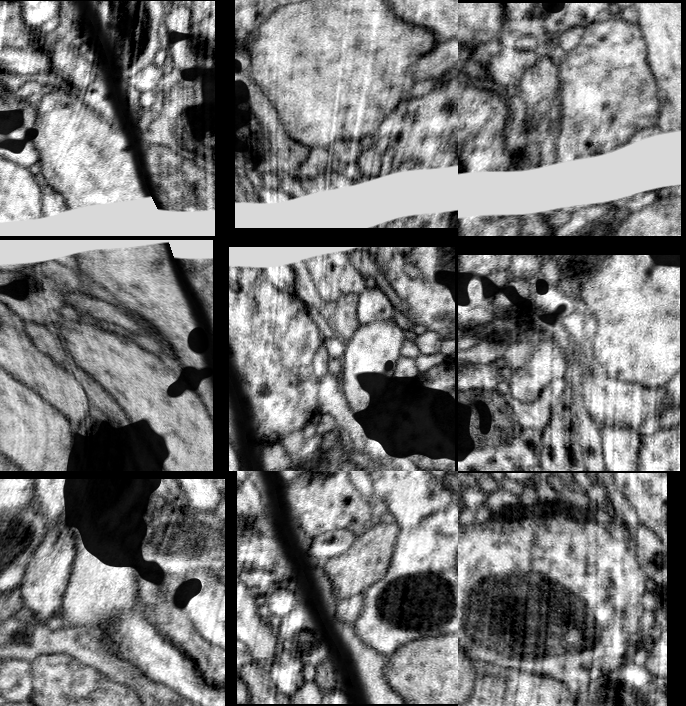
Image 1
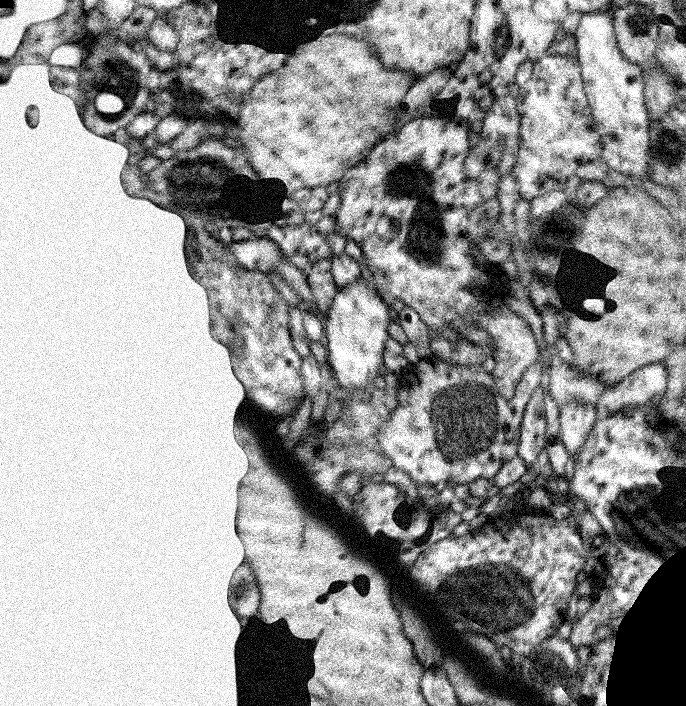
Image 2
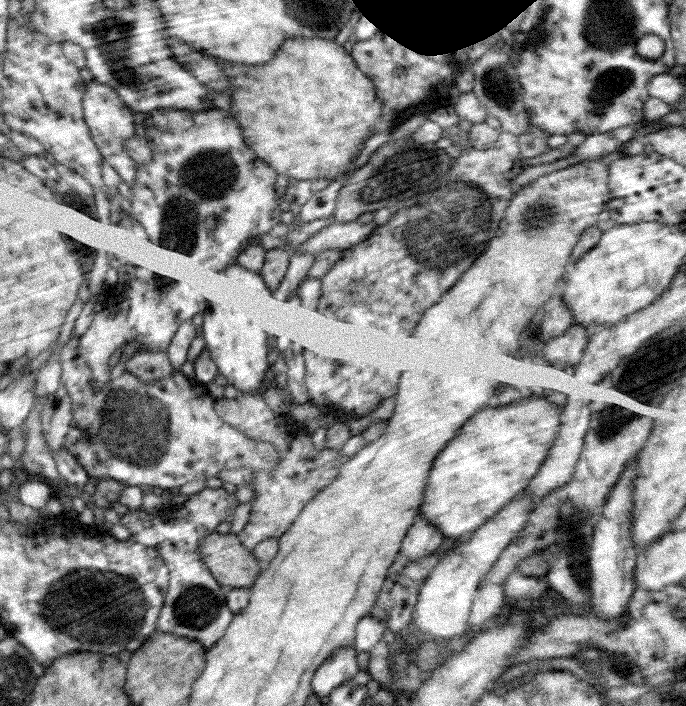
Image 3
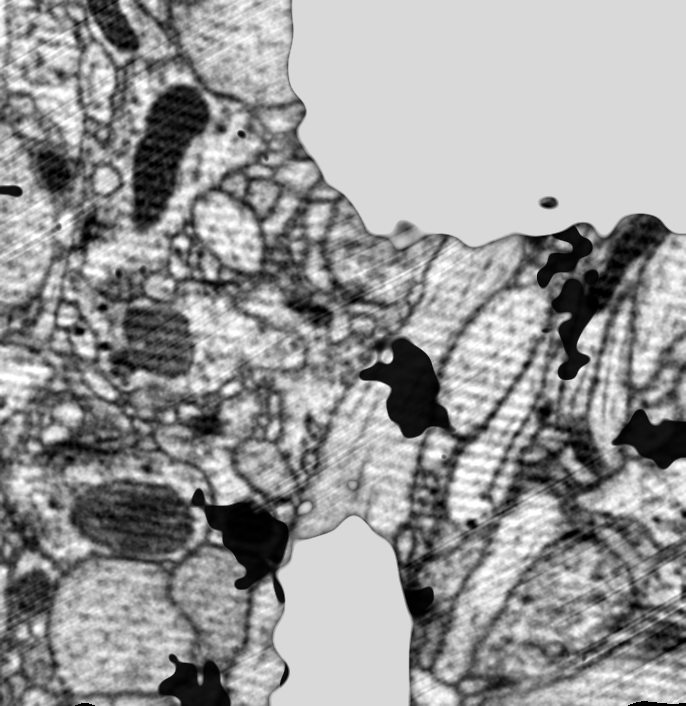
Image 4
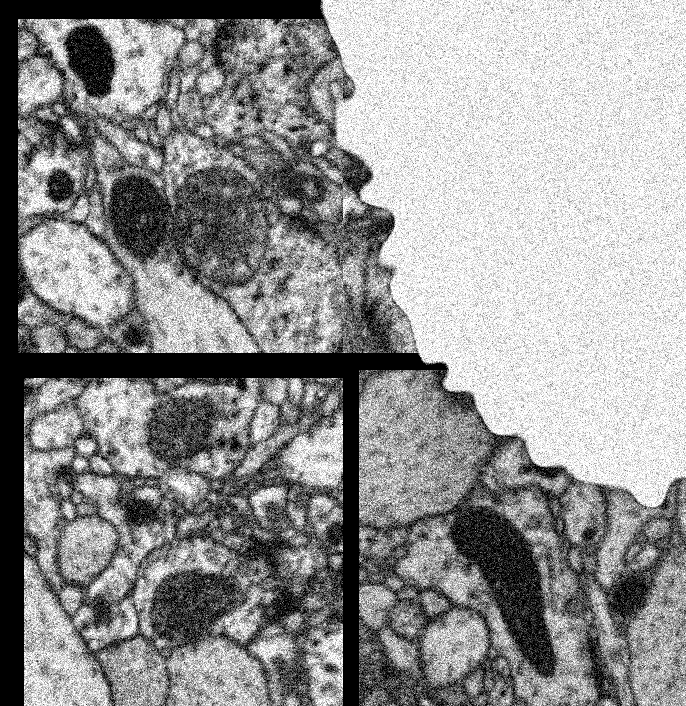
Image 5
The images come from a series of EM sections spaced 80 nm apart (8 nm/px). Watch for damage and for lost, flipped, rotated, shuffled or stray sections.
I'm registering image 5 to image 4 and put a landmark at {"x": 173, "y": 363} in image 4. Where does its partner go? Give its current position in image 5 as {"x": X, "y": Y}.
{"x": 163, "y": 448}

